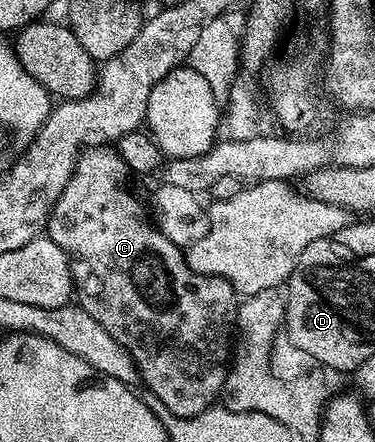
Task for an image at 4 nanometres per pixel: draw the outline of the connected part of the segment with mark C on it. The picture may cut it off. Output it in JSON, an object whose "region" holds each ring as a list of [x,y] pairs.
{"region":[[[107,144],[86,147],[73,163],[69,184],[65,184],[57,204],[51,210],[45,234],[46,237],[55,241],[70,258],[74,293],[77,295],[78,305],[82,306],[85,312],[89,312],[89,316],[93,316],[93,320],[97,320],[97,324],[101,324],[101,328],[105,328],[105,332],[109,332],[109,336],[117,340],[117,344],[121,344],[131,353],[139,369],[142,385],[151,390],[153,396],[157,396],[157,400],[161,400],[161,404],[169,408],[169,412],[182,418],[192,418],[208,410],[223,393],[223,385],[227,379],[227,367],[233,353],[233,331],[237,326],[237,295],[234,288],[224,278],[193,272],[193,268],[187,266],[184,251],[177,244],[169,241],[150,221],[147,223],[143,219],[143,210],[139,207],[138,200],[131,195],[130,188],[127,187],[128,174],[127,165],[118,149]]]}

